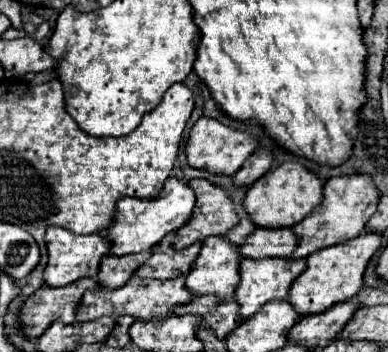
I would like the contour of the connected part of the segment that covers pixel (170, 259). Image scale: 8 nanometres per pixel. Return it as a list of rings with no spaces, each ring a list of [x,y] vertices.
[[[201,242],[185,248],[183,252],[177,252],[173,248],[157,248],[151,258],[137,268],[137,276],[141,278],[159,278],[159,280],[169,280],[173,276],[179,276],[179,272],[189,272],[193,266],[197,254],[201,250]]]

